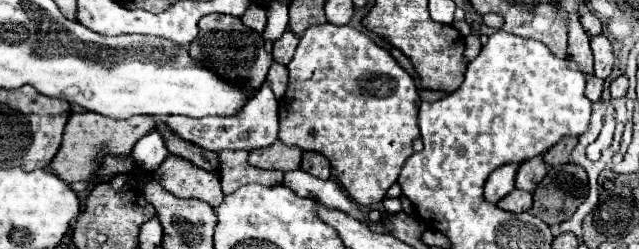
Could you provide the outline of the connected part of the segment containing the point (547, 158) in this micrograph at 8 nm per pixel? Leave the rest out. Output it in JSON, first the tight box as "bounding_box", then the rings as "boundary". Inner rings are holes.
{"bounding_box":[544,138,578,166],"boundary":[[[566,138],[566,142],[558,142],[558,146],[554,146],[554,150],[548,150],[544,154],[544,162],[550,164],[550,166],[556,166],[556,164],[568,164],[570,162],[570,152],[574,150],[578,140],[574,138]]]}

